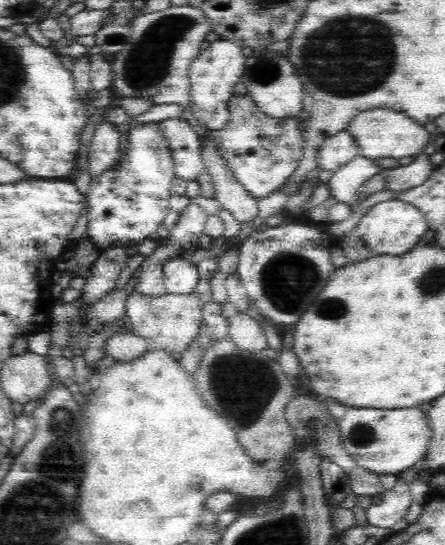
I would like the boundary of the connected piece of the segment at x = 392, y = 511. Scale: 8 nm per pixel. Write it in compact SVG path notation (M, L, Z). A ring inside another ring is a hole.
M398 477L393 488L385 492L382 501L366 510L369 525L392 528L398 521L404 520L412 500L409 489L410 483Z

